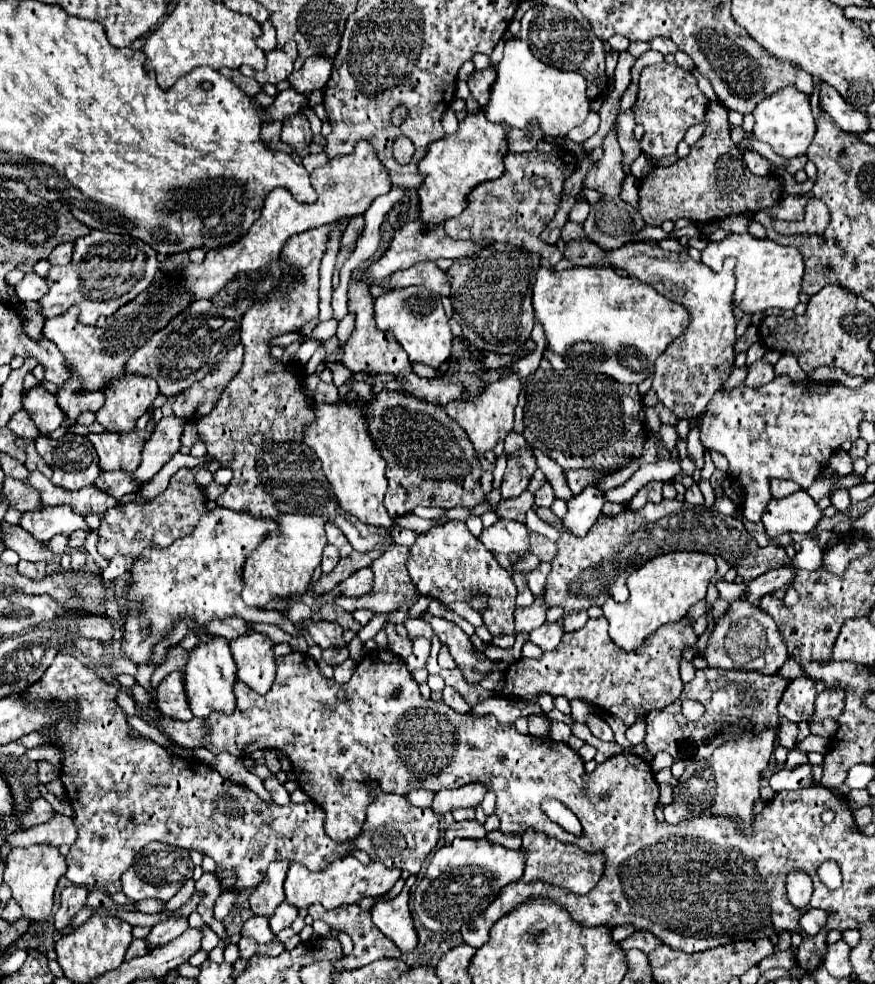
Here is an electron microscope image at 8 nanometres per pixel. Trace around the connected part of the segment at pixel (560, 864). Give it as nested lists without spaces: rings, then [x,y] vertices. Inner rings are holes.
[[[533,830],[523,834],[521,850],[525,856],[525,874],[521,878],[523,882],[535,882],[535,880],[551,882],[553,886],[565,888],[573,894],[587,894],[599,882],[605,866],[605,858],[601,854],[587,854],[577,846],[559,844],[557,840]]]

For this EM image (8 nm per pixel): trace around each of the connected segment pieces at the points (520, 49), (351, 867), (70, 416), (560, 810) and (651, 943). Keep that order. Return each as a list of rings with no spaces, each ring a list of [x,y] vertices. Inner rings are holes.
[[[513,38],[513,40],[505,42],[505,56],[497,66],[497,80],[491,86],[491,96],[489,96],[487,106],[483,106],[483,114],[489,122],[503,124],[503,126],[509,126],[509,128],[531,130],[531,126],[537,124],[543,130],[543,134],[547,134],[547,136],[565,136],[571,128],[579,126],[591,110],[585,88],[587,88],[587,82],[581,74],[561,72],[557,68],[551,68],[551,66],[539,62],[531,54],[527,42],[521,42],[521,40]]]
[[[353,856],[341,858],[321,872],[309,872],[303,864],[291,864],[285,878],[285,898],[295,908],[309,908],[311,904],[319,902],[323,904],[323,908],[333,910],[343,904],[355,904],[365,896],[383,896],[399,876],[401,876],[399,868],[387,868],[381,862],[361,864]]]
[[[69,378],[57,392],[55,392],[59,408],[65,412],[67,422],[75,422],[83,412],[97,412],[103,406],[103,394],[89,394],[81,392],[79,378]]]
[[[545,798],[543,800],[543,812],[549,816],[550,820],[557,822],[563,830],[579,836],[583,834],[581,830],[581,822],[577,820],[577,816],[567,808],[563,806],[559,800],[553,800],[553,798]]]
[[[633,932],[629,938],[625,938],[623,942],[619,942],[619,946],[621,946],[623,950],[637,948],[637,950],[641,950],[641,952],[645,952],[645,954],[653,952],[659,944],[661,944],[661,940],[659,940],[655,934],[651,934],[651,932]]]

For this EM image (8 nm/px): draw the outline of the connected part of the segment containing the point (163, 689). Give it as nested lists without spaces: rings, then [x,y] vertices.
[[[171,672],[159,686],[155,706],[159,706],[159,714],[175,720],[191,720],[193,714],[187,706],[185,690],[183,690],[183,674]]]

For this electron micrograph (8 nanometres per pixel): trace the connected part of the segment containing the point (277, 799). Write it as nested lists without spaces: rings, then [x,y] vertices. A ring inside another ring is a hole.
[[[271,776],[271,778],[265,780],[265,788],[267,788],[267,792],[271,794],[271,798],[273,798],[275,804],[279,804],[279,806],[287,806],[287,804],[291,804],[289,792],[283,788],[283,784],[279,784],[279,780],[277,780],[275,776]]]

